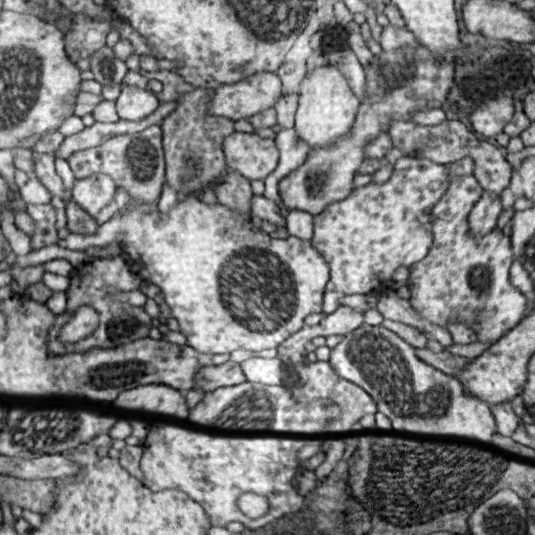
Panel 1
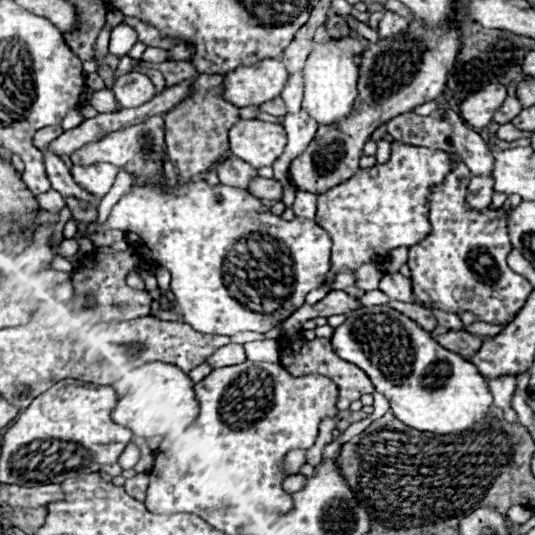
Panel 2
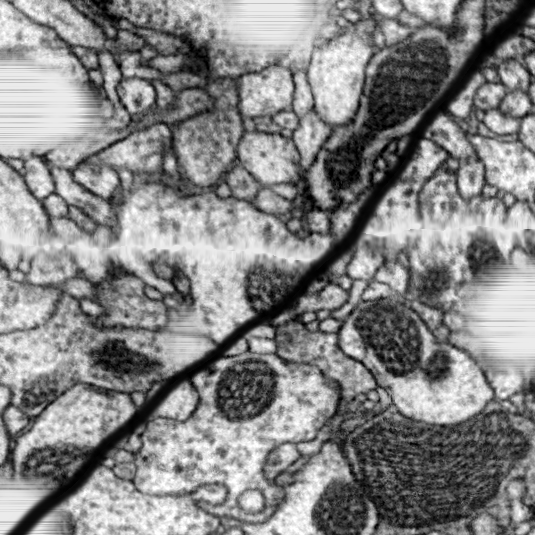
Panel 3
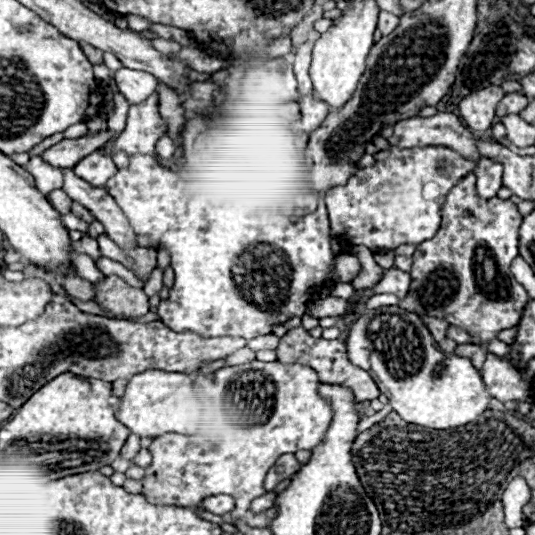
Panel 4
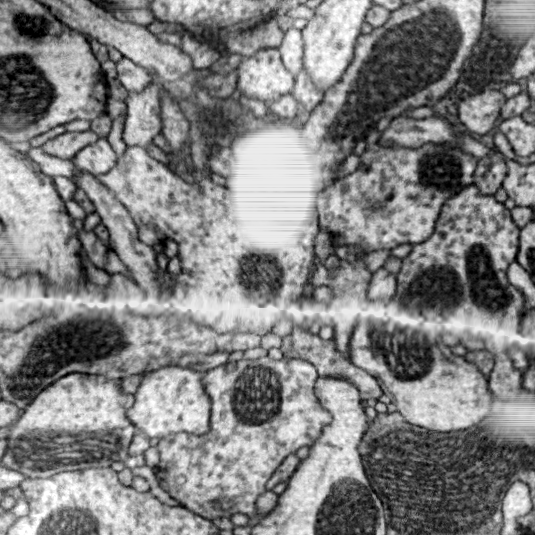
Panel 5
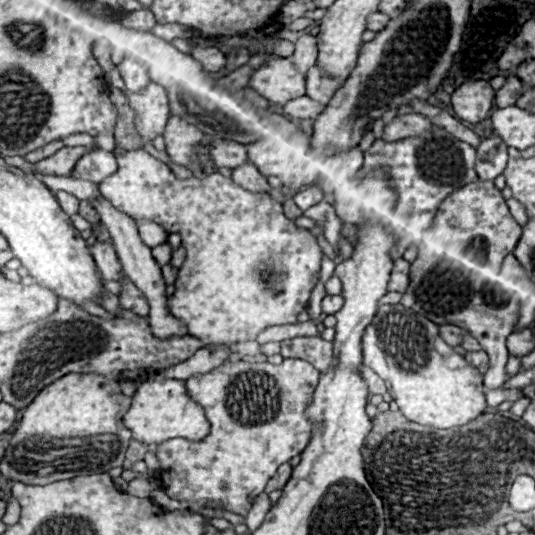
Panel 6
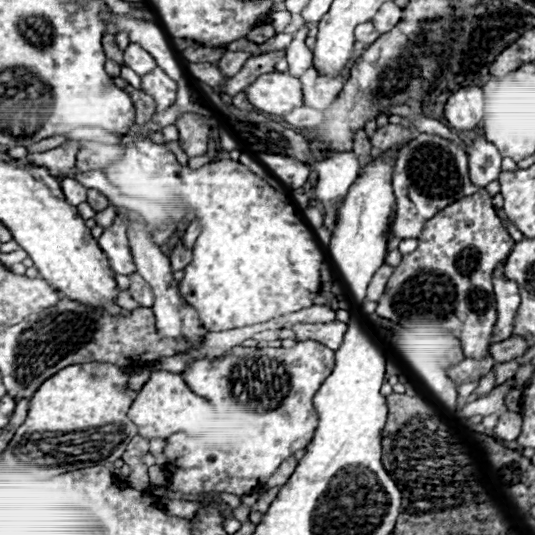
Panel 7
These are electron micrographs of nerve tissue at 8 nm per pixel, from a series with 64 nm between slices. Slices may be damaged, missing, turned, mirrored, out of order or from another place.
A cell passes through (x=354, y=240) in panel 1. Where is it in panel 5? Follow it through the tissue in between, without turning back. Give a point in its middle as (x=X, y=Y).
(x=393, y=202)

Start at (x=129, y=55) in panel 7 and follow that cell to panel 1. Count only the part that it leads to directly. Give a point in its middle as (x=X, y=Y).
(x=135, y=105)

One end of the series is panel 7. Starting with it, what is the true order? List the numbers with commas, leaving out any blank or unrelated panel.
7, 6, 5, 4, 3, 2, 1

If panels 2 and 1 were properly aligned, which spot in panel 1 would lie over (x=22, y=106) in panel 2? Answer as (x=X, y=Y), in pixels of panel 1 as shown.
(x=24, y=114)

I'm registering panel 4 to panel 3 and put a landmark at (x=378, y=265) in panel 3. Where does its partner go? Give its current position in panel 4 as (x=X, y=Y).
(x=383, y=277)

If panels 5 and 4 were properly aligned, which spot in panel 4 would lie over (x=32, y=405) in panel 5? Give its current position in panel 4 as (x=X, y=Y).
(x=26, y=406)

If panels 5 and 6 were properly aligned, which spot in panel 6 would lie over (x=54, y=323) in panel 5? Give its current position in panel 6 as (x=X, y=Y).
(x=54, y=324)

